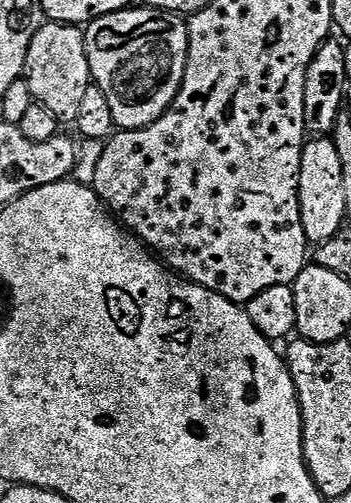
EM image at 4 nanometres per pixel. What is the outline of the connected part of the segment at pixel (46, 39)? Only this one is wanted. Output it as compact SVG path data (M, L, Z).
M57 22L43 23L30 43L24 79L30 84L35 101L52 110L60 122L77 121L80 102L92 86L83 29Z

